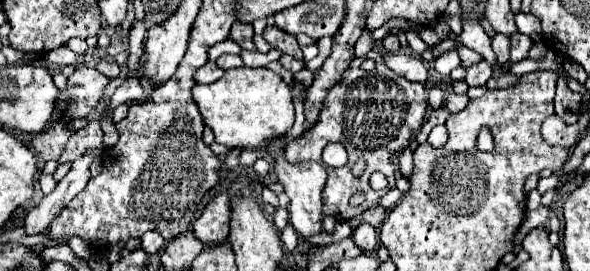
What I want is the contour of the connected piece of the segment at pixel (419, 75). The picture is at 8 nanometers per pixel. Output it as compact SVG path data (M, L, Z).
M386 52L384 54L384 60L386 60L386 66L390 70L394 70L400 76L404 76L406 80L412 80L412 82L420 82L422 84L428 81L428 70L420 58L409 56L408 54L404 56L404 54Z

